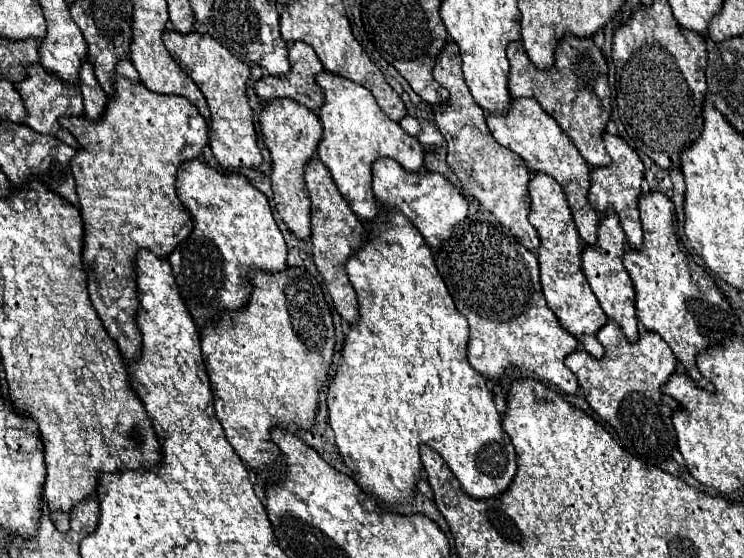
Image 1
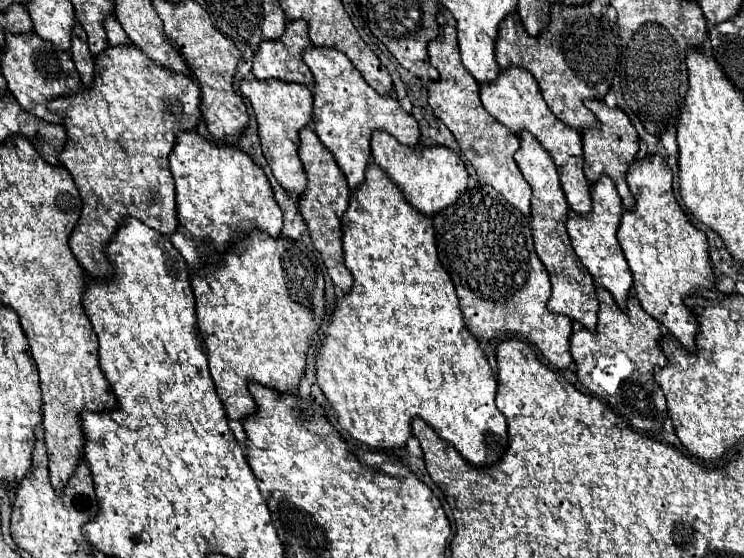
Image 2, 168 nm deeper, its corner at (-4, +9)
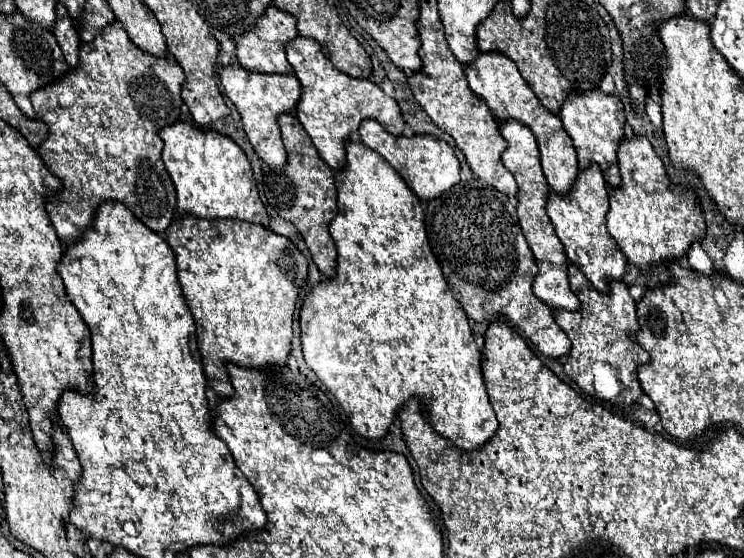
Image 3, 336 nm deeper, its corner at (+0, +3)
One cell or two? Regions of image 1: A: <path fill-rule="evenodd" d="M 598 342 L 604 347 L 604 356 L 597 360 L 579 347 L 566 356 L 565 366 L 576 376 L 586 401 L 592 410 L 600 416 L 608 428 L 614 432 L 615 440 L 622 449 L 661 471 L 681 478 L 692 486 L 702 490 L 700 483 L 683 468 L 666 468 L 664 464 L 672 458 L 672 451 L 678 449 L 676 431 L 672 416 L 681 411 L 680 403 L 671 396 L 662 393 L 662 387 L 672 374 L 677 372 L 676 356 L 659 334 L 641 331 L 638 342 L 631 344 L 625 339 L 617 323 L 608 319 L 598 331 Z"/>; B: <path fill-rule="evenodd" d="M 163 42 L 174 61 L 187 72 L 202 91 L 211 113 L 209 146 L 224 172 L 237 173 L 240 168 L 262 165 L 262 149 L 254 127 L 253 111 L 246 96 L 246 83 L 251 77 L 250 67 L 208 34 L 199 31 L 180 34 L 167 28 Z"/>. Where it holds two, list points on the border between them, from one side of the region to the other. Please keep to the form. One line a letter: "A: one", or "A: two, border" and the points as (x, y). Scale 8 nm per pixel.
A: one
B: one

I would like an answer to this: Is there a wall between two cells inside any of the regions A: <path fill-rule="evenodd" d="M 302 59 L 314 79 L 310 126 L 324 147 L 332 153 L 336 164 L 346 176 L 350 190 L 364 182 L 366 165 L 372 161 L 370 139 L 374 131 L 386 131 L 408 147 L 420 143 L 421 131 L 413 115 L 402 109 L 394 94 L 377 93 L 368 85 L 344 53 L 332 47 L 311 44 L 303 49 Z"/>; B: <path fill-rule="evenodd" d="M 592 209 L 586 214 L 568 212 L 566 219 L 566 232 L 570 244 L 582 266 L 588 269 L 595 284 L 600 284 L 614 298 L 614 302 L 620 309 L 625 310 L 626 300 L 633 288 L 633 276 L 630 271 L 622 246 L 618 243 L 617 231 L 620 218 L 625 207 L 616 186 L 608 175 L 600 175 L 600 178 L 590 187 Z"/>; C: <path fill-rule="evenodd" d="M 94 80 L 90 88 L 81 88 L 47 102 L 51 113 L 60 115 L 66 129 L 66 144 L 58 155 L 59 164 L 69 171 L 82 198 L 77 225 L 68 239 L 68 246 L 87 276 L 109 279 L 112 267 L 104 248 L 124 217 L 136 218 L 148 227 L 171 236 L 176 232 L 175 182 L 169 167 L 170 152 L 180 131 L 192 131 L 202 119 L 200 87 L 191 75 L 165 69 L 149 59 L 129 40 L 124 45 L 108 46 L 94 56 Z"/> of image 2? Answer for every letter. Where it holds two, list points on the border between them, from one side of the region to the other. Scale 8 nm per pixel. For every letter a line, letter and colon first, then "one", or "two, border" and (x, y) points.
A: one
B: one
C: one

